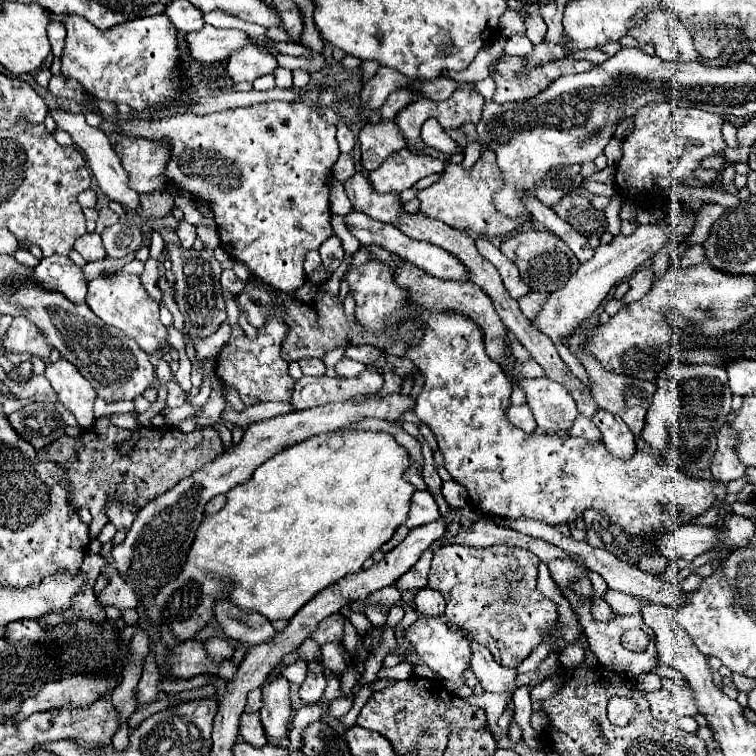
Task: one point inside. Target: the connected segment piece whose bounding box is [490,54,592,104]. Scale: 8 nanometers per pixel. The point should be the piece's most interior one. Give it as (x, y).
(513, 83)

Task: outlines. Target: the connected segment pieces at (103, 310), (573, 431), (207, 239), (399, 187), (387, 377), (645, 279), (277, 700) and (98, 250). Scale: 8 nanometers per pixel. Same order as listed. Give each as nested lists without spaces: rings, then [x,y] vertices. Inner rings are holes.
[[[110,274],[110,276],[98,276],[96,280],[88,282],[88,294],[86,294],[86,304],[90,310],[104,320],[110,326],[120,328],[126,336],[138,342],[138,346],[152,354],[160,350],[162,346],[168,346],[166,342],[166,328],[160,324],[158,318],[158,302],[154,302],[144,286],[140,284],[140,278],[134,274]]]
[[[582,414],[576,416],[576,420],[574,420],[572,428],[570,428],[570,436],[582,436],[586,440],[600,440],[602,438],[602,434],[596,428],[596,424],[590,418],[582,416]]]
[[[199,225],[197,227],[197,236],[203,241],[205,247],[214,250],[220,244],[220,237],[216,227],[206,227]]]
[[[402,148],[394,152],[378,170],[370,172],[370,182],[376,192],[402,192],[412,188],[420,178],[444,172],[446,162],[422,152]]]
[[[388,372],[384,374],[384,386],[378,392],[378,396],[386,396],[388,392],[400,392],[400,390],[402,390],[402,378],[396,376],[394,372]]]
[[[646,266],[642,270],[638,270],[636,274],[630,276],[630,292],[622,298],[624,302],[634,302],[634,300],[640,300],[642,294],[646,294],[650,290],[650,284],[652,284],[652,276],[654,276],[654,270],[652,266]]]
[[[276,676],[270,686],[262,688],[262,710],[260,720],[268,744],[280,746],[282,738],[288,734],[288,724],[292,718],[292,706],[288,696],[288,682],[282,676]]]
[[[84,234],[76,244],[74,250],[86,260],[86,262],[94,262],[94,260],[102,260],[106,256],[104,248],[102,248],[102,240],[100,234]]]

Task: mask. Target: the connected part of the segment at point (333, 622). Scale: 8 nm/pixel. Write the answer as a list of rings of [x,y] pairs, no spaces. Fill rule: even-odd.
[[[332,614],[328,618],[324,618],[318,628],[314,630],[312,638],[318,642],[318,644],[326,644],[326,642],[340,642],[342,640],[342,624],[344,624],[344,618],[340,618],[338,614]]]

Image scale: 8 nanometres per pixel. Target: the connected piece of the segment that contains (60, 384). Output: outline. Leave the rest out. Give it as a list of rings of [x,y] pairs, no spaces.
[[[66,358],[46,364],[44,376],[50,380],[52,388],[58,392],[60,402],[76,416],[80,428],[92,428],[96,418],[92,414],[92,404],[96,398],[94,388],[84,380],[84,376]]]

